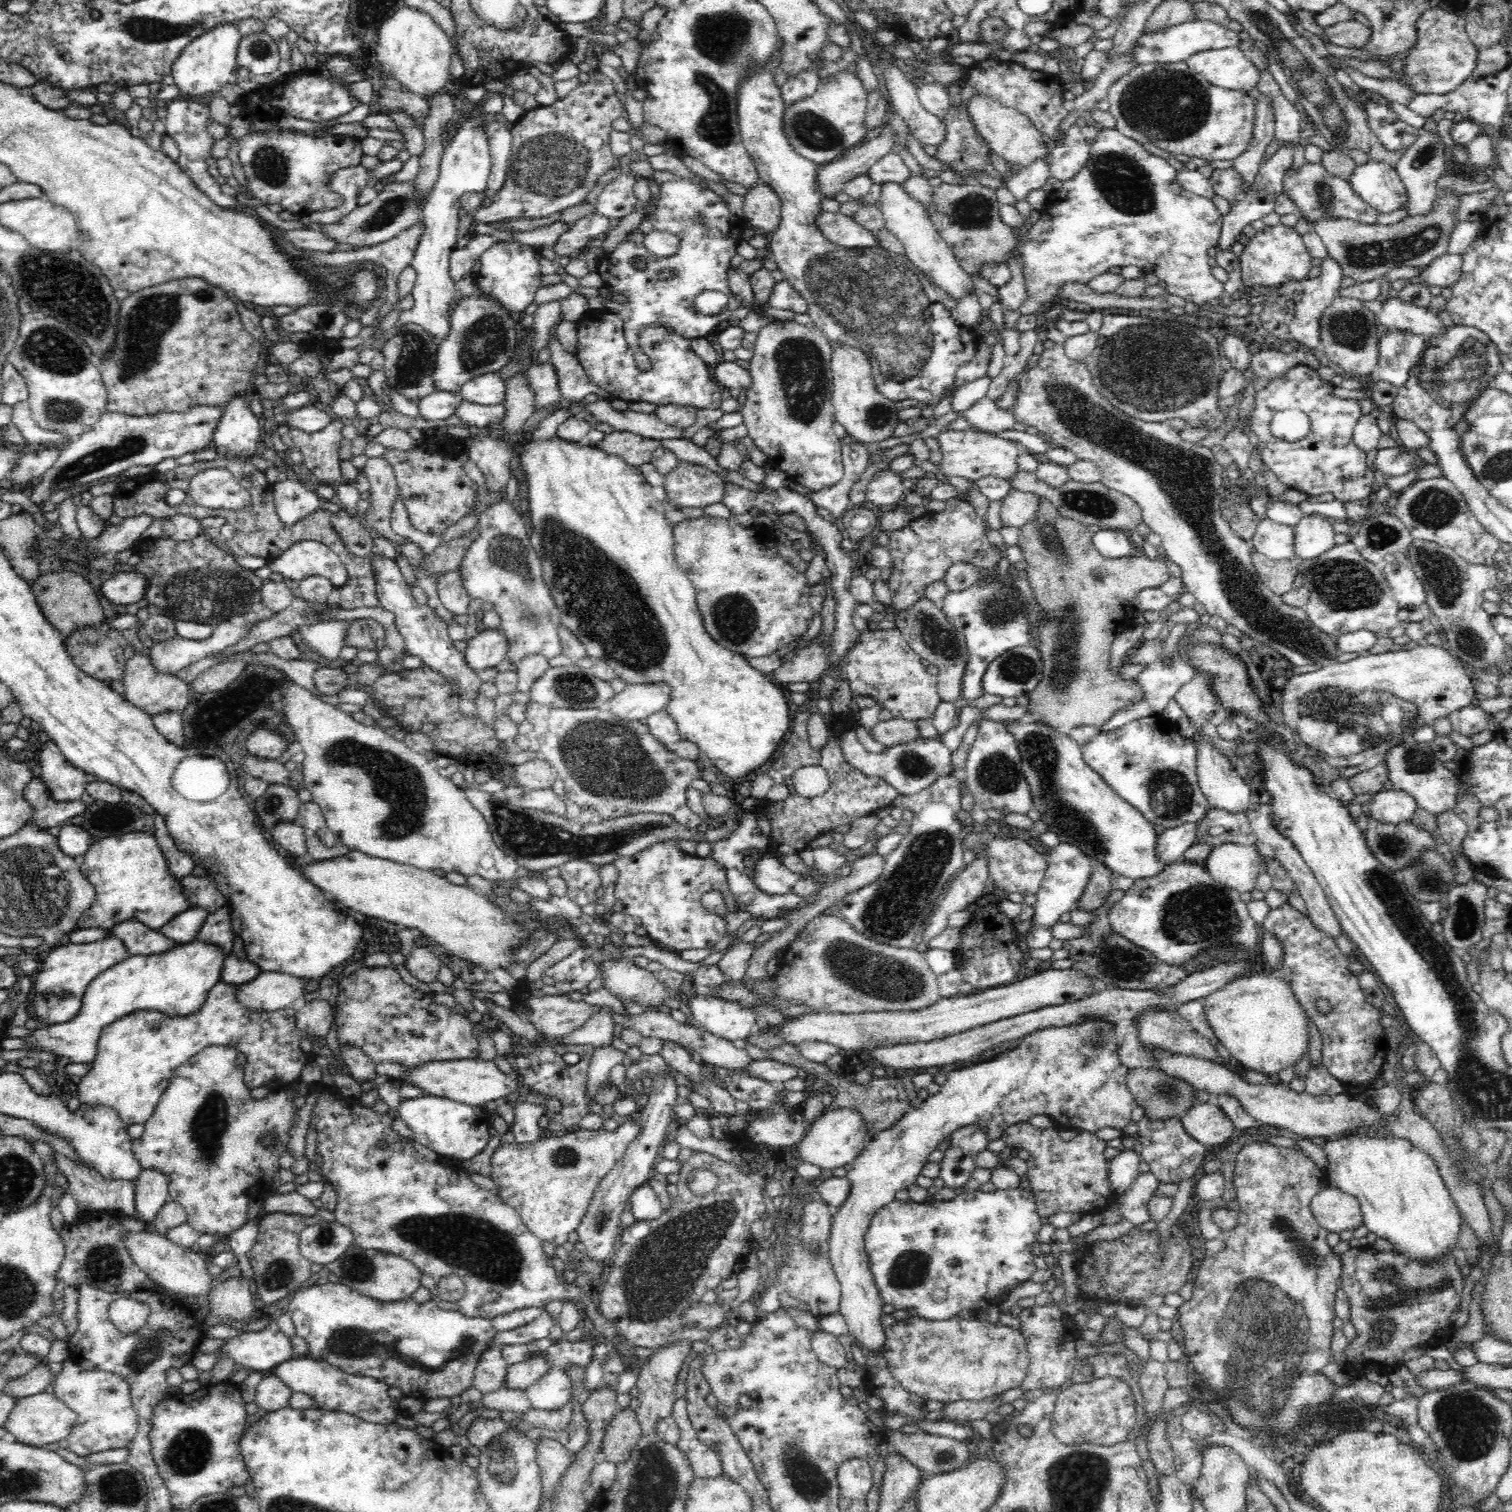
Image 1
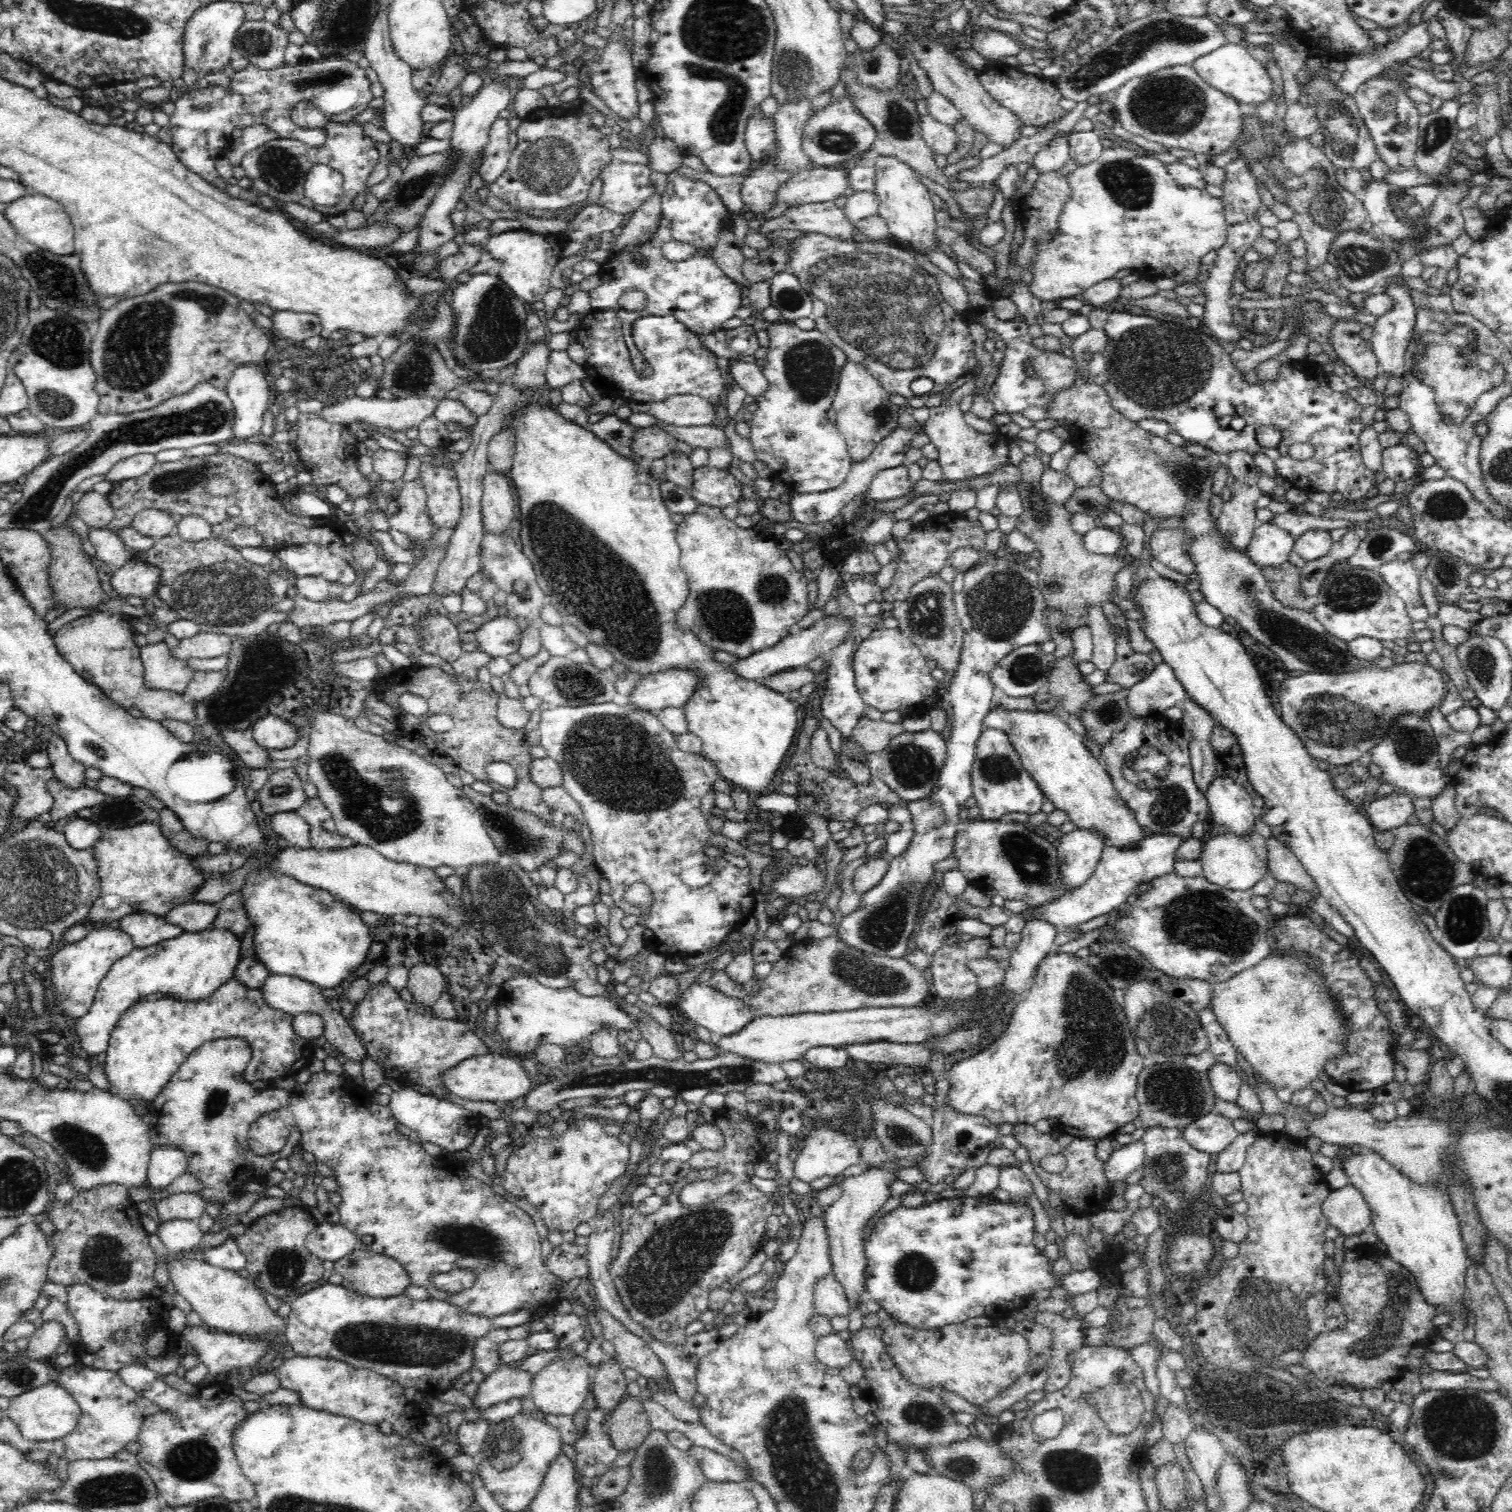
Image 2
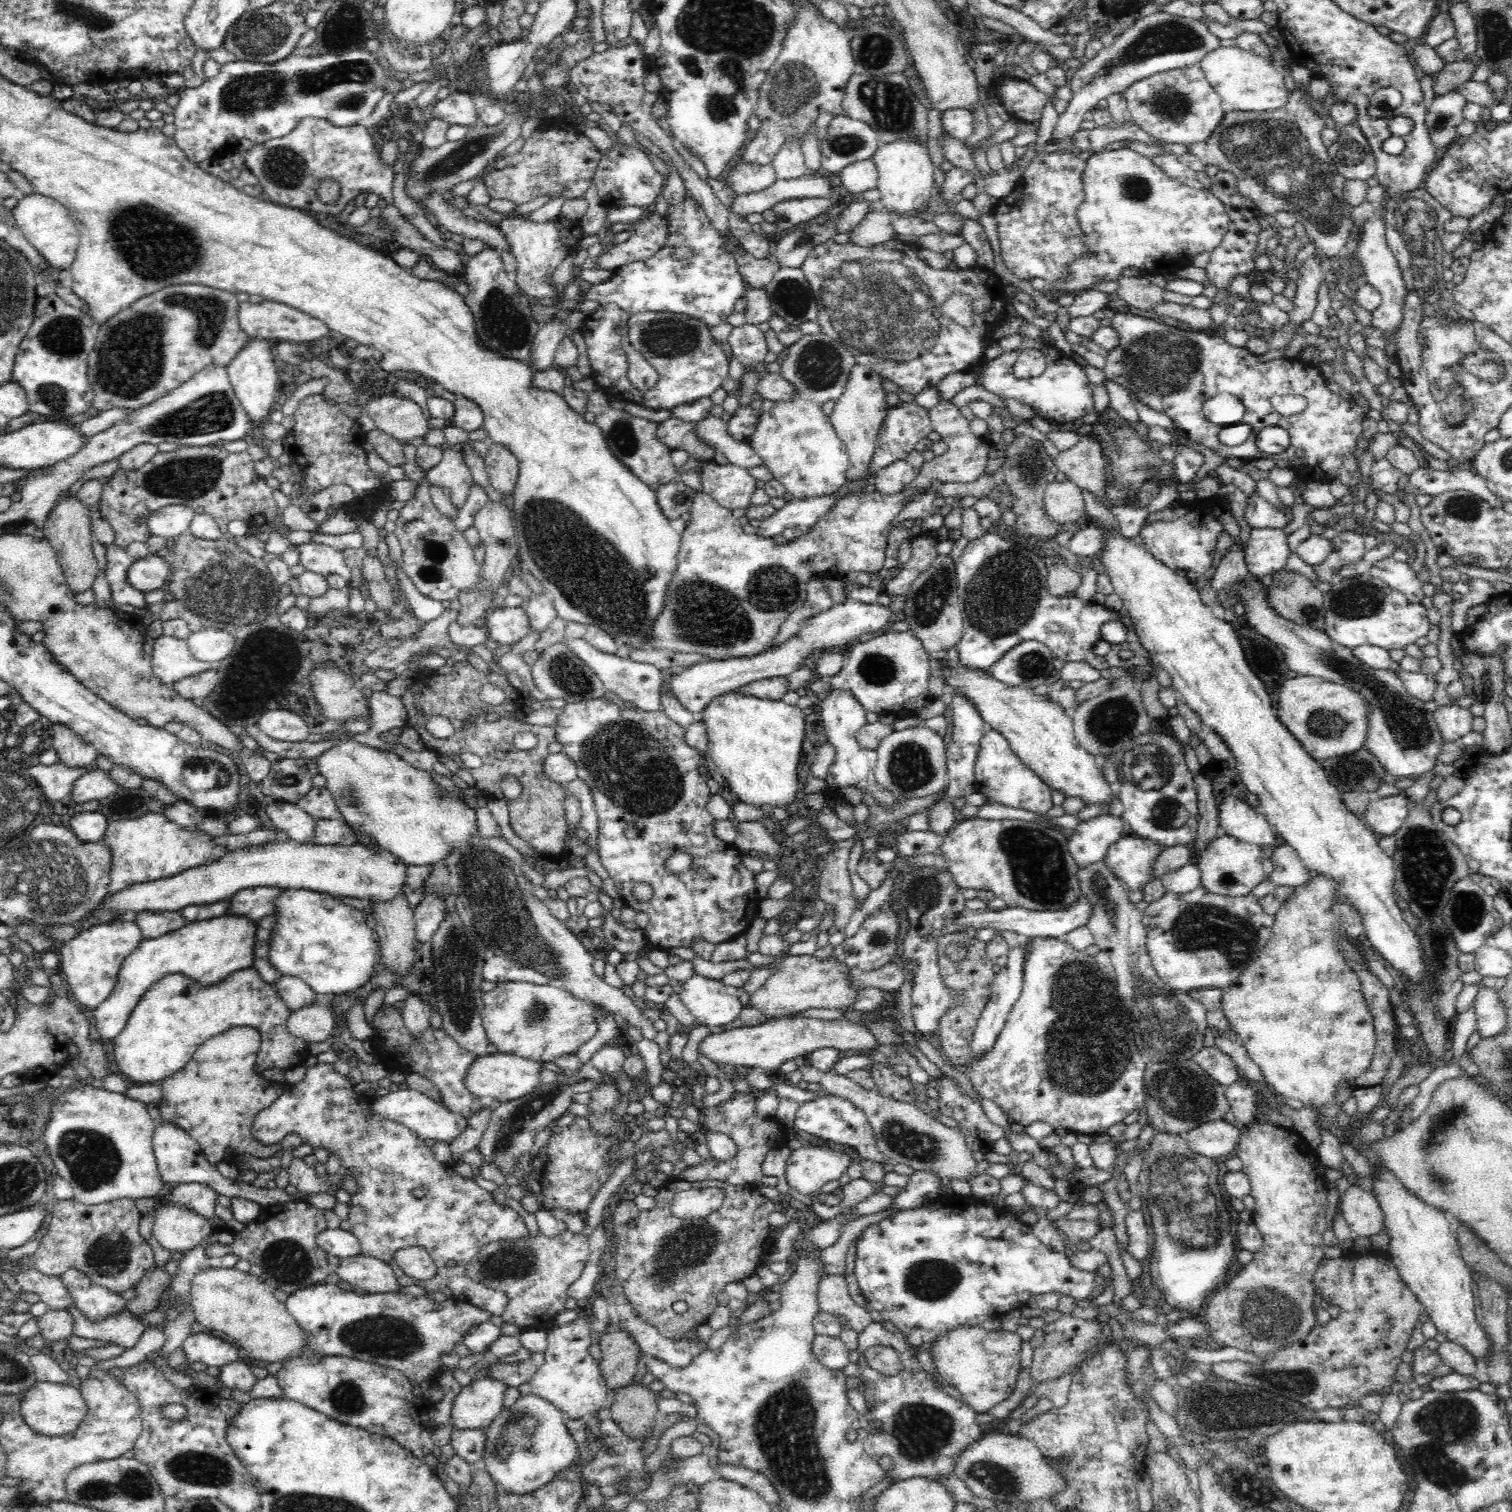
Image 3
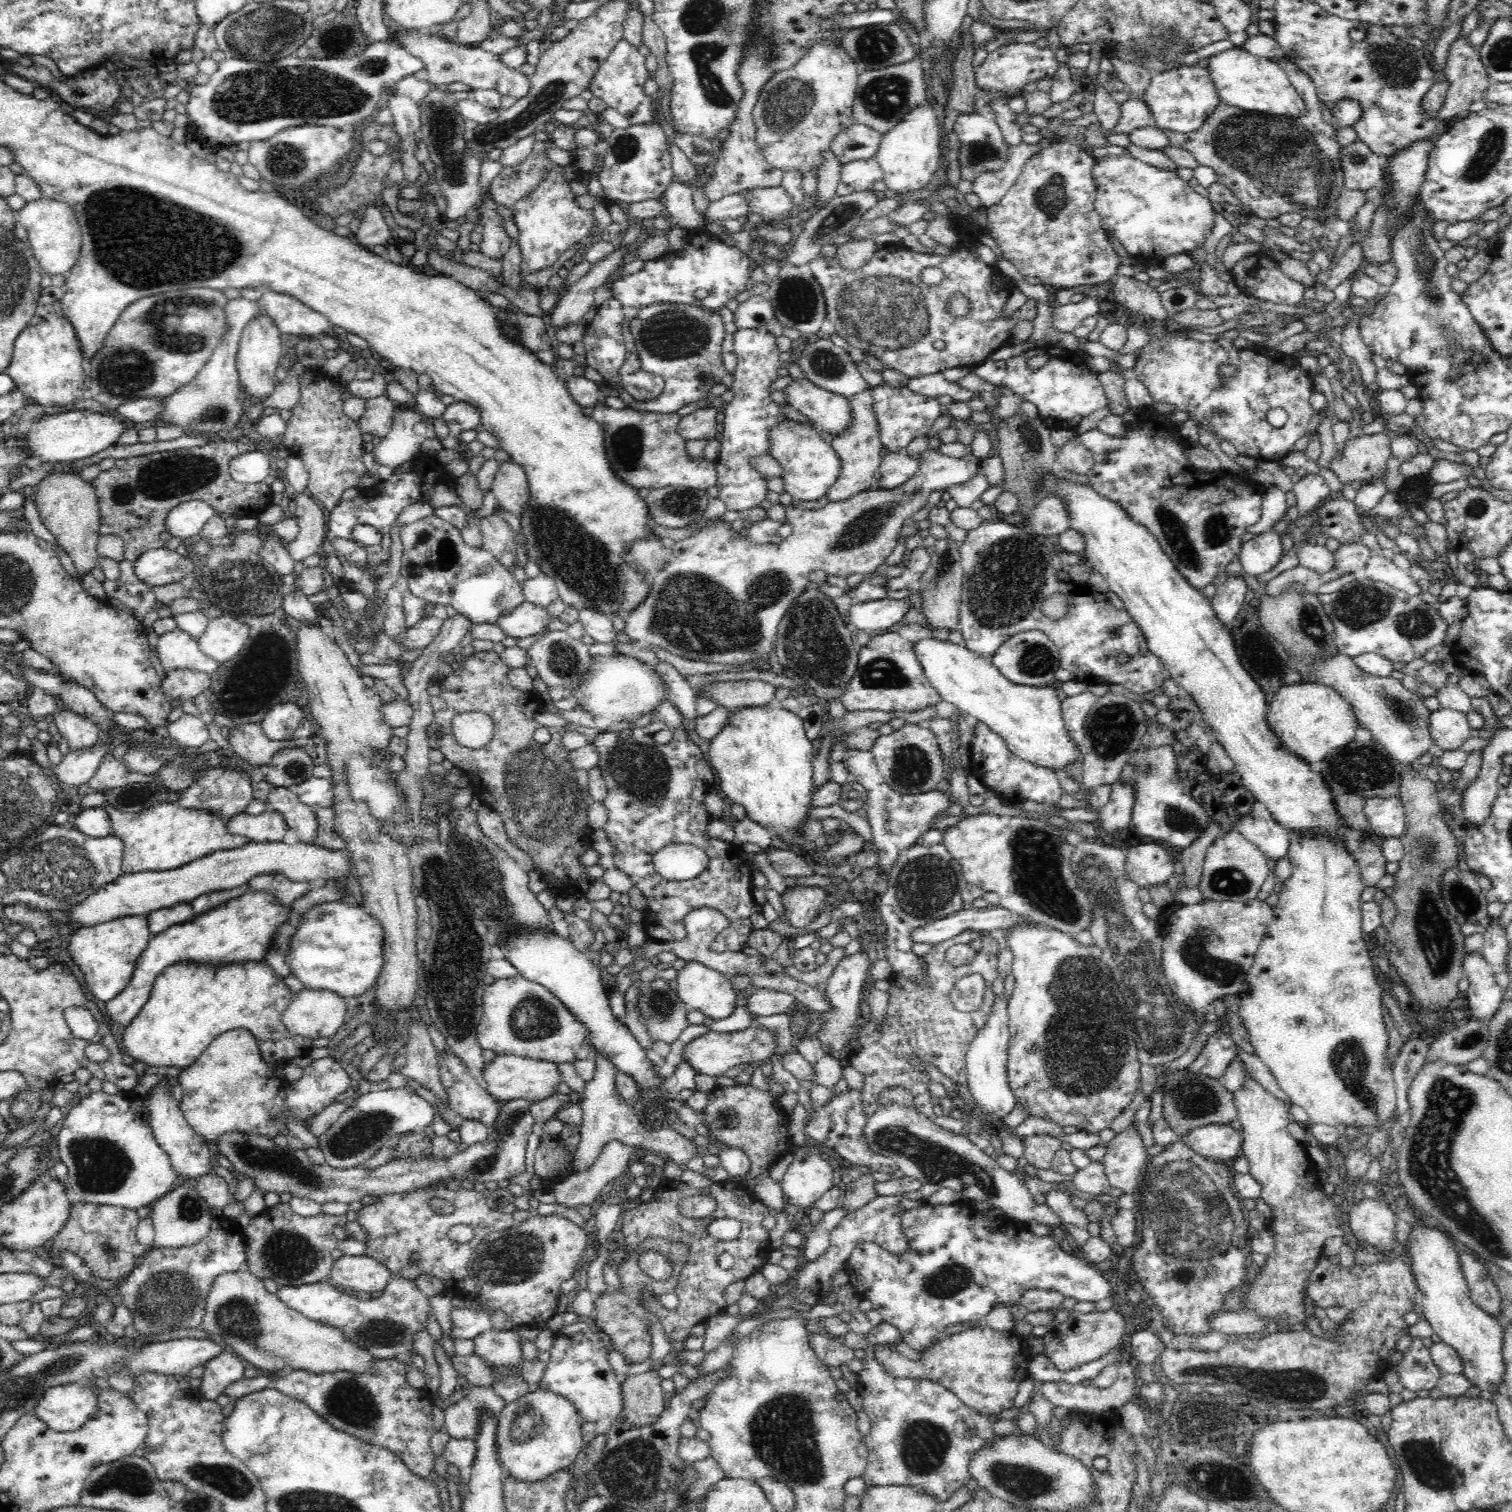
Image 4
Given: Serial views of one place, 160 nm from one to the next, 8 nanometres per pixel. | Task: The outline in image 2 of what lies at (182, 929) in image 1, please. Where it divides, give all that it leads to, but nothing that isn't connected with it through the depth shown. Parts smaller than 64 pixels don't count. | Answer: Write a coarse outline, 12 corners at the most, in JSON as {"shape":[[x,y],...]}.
{"shape":[[218,904],[176,906],[165,920],[186,933],[210,927]]}

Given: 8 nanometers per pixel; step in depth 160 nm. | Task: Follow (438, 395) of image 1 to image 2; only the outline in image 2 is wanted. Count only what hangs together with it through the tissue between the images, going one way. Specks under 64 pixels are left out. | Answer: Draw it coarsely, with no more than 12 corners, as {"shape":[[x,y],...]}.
{"shape":[[350,393],[333,405],[314,405],[331,424],[364,421],[413,434],[434,416],[440,400],[382,400]]}

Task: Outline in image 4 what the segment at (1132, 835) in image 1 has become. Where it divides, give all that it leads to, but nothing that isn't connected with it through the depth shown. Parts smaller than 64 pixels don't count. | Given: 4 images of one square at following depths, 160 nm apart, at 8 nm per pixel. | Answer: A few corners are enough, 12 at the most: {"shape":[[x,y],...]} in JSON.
{"shape":[[930,636],[915,654],[941,700],[1052,772],[1082,762],[1057,689],[1010,682]]}

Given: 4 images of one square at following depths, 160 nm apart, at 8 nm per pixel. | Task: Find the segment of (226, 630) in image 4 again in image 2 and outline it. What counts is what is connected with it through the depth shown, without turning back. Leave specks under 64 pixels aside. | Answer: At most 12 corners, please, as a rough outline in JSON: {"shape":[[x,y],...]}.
{"shape":[[201,632],[169,649],[176,660],[228,654],[232,638]]}

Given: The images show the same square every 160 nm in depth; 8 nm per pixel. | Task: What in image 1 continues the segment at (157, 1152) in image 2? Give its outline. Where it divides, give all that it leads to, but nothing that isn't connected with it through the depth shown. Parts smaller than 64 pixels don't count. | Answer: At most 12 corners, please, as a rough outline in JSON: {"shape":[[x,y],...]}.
{"shape":[[144,1169],[135,1180],[136,1218],[150,1226],[167,1203],[168,1180]]}

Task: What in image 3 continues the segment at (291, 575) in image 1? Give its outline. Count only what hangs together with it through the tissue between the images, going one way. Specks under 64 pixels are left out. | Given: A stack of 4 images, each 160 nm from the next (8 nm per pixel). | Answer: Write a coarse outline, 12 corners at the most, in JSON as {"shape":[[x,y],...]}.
{"shape":[[327,544],[298,546],[305,570],[350,582],[342,551]]}

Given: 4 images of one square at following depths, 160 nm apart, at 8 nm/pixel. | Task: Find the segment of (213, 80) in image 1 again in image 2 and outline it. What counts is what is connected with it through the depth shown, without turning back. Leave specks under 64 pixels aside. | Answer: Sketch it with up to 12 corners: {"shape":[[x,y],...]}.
{"shape":[[214,2],[184,33],[184,70],[223,72],[245,6]]}

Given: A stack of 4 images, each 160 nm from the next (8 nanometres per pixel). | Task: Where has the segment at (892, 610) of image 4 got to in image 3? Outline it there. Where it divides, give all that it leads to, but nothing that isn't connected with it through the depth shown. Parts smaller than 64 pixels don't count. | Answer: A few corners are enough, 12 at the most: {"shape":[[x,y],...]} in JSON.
{"shape":[[848,597],[756,656],[675,670],[668,691],[699,717],[714,696],[787,676],[812,653],[892,624],[890,607]]}

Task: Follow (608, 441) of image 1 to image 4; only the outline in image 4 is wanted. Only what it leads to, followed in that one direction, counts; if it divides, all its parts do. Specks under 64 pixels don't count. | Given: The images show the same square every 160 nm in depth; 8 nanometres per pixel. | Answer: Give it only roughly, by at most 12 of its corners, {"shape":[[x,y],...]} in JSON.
{"shape":[[702,407],[681,418],[684,440],[715,439],[721,409]]}

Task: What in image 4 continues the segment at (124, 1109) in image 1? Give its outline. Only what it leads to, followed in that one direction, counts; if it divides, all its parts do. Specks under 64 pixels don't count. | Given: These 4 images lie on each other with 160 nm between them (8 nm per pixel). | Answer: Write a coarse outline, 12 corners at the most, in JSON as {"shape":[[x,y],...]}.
{"shape":[[264,960],[168,966],[124,1050],[188,1068],[243,1028],[266,1062],[306,1056]]}

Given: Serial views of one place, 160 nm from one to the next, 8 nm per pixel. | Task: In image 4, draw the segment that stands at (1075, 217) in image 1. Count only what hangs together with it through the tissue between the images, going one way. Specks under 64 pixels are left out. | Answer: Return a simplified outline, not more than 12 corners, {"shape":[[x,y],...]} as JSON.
{"shape":[[1127,155],[1094,159],[1093,208],[1146,265],[1190,254],[1208,197]]}

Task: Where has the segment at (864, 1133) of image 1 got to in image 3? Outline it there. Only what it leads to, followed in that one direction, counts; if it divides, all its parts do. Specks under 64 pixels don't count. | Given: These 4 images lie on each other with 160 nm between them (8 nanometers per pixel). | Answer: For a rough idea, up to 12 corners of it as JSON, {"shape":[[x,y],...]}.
{"shape":[[808,1144],[791,1150],[785,1176],[808,1195],[838,1180],[843,1151]]}

